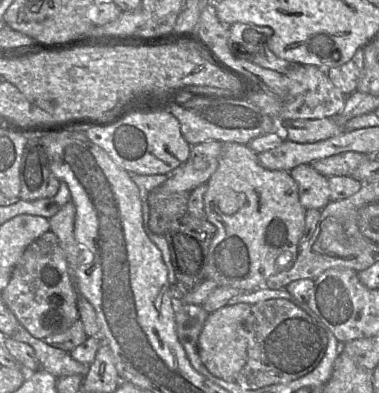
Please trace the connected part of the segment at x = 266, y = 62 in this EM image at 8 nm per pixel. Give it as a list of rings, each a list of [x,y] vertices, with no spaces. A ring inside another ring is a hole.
[[[237,22],[229,25],[228,28],[230,32],[228,46],[235,57],[280,74],[286,74],[296,65],[277,57],[270,50],[267,45],[267,39],[273,35],[270,27]]]

